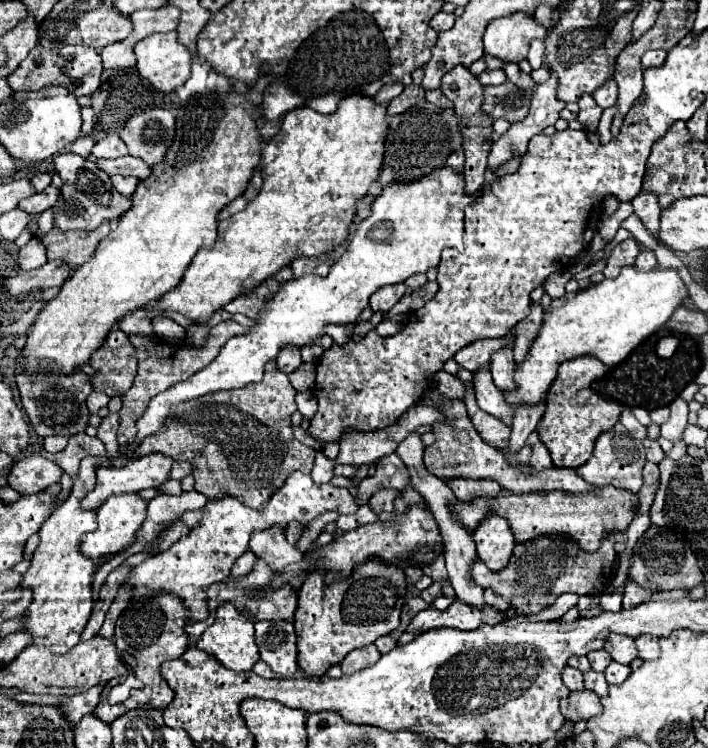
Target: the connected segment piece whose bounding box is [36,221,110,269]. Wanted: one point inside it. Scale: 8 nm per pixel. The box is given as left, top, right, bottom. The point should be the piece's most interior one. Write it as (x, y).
(71, 247)

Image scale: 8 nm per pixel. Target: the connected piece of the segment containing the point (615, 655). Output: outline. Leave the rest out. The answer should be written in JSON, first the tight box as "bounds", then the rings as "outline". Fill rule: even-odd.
{"bounds":[604,633,638,665],"outline":[[[610,633],[604,641],[604,649],[610,653],[610,657],[622,665],[630,665],[638,657],[638,649],[632,637],[622,633]]]}

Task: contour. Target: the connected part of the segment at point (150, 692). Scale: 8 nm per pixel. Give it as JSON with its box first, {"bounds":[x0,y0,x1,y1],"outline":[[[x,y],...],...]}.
{"bounds":[94,593,192,723],"outline":[[[174,593],[134,595],[128,601],[128,607],[122,611],[122,615],[116,621],[114,639],[116,639],[116,647],[118,647],[128,671],[134,677],[138,677],[144,683],[144,687],[142,689],[132,689],[130,697],[120,705],[110,705],[108,699],[100,699],[100,703],[94,711],[96,717],[100,717],[106,723],[112,723],[112,719],[116,719],[120,713],[124,713],[128,709],[136,709],[136,707],[164,709],[174,699],[174,691],[170,689],[170,685],[162,677],[160,665],[164,661],[180,657],[188,649],[190,637],[184,631],[184,627],[192,621],[188,619],[186,611],[188,611],[188,607],[184,605],[184,599],[180,599]]]}

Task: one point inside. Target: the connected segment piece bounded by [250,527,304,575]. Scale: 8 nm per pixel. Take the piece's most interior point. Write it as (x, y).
(271, 545)

